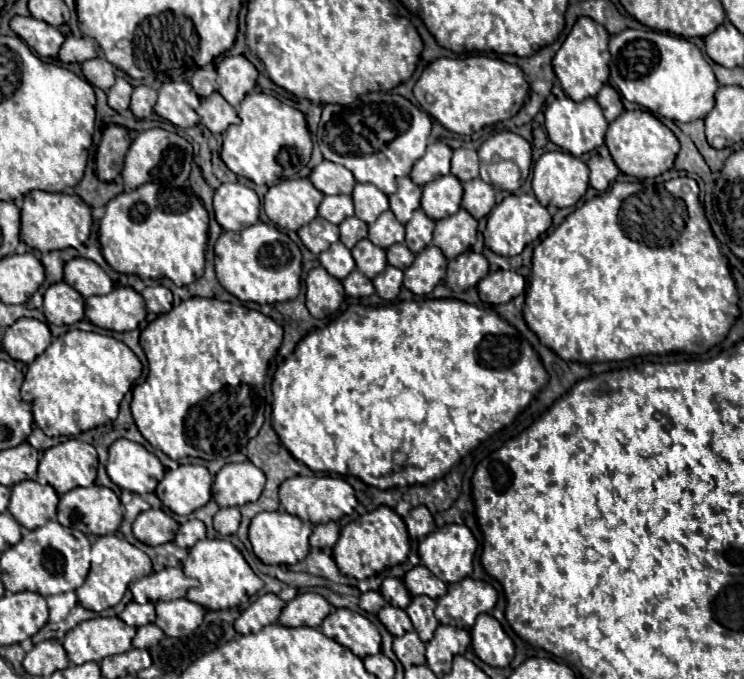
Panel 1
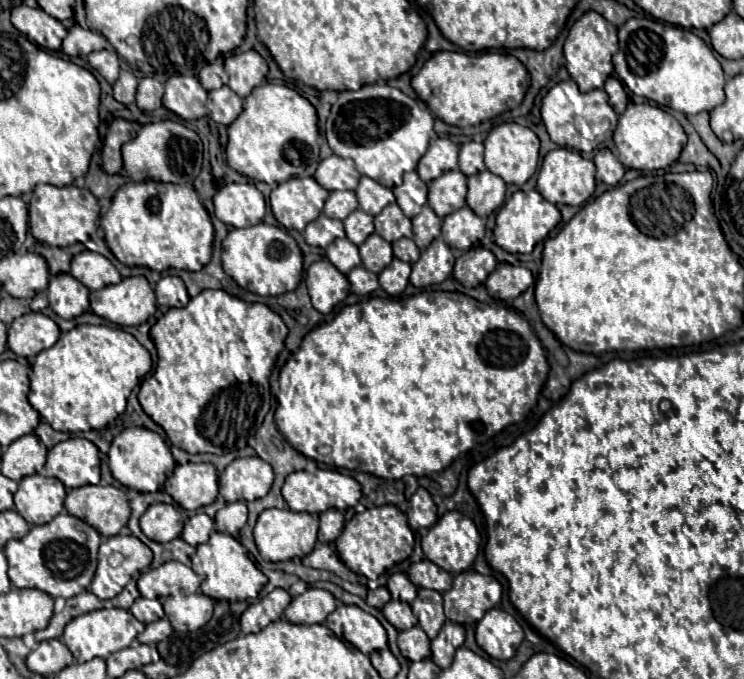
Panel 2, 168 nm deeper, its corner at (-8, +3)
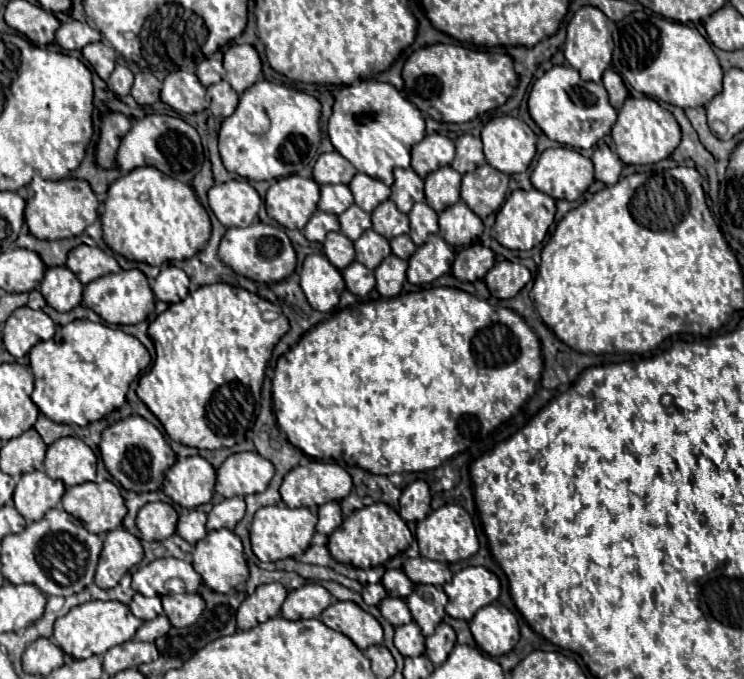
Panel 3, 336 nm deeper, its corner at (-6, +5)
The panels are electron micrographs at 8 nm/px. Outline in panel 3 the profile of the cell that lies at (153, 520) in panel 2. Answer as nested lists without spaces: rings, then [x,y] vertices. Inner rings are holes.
[[[150,502],[142,506],[136,518],[136,526],[142,532],[142,540],[166,540],[176,532],[178,514],[170,504]]]

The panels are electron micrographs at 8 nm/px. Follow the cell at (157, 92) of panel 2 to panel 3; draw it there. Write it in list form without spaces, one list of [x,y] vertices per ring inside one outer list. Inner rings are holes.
[[[138,72],[134,76],[132,96],[140,106],[154,104],[160,100],[160,88],[162,88],[162,82],[156,80],[156,76],[152,76],[150,72]]]

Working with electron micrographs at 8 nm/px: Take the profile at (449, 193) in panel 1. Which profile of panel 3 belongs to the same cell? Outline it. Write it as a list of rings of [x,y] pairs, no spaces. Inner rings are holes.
[[[442,166],[426,178],[426,202],[436,212],[446,210],[448,206],[460,200],[460,180],[462,176],[452,166]]]

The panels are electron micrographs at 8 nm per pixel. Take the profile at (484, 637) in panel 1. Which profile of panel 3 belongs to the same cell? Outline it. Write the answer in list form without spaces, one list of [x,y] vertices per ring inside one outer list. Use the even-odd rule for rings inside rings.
[[[490,604],[478,610],[470,620],[470,630],[478,646],[494,658],[508,654],[520,638],[516,616],[500,604]]]

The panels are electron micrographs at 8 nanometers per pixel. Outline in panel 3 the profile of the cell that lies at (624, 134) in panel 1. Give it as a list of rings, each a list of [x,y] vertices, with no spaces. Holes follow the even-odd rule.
[[[626,98],[624,106],[618,110],[618,120],[612,128],[612,140],[616,144],[616,154],[624,164],[654,164],[676,150],[680,142],[680,126],[676,118],[662,108],[652,98]]]

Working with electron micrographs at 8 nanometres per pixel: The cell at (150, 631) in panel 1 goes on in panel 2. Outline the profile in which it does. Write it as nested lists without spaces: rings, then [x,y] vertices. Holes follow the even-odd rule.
[[[162,618],[152,624],[146,624],[146,630],[142,634],[138,634],[138,642],[158,644],[160,640],[166,640],[170,634],[172,634],[172,624],[166,618]]]

